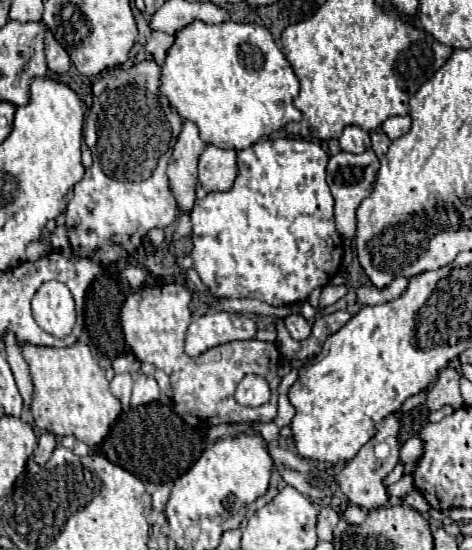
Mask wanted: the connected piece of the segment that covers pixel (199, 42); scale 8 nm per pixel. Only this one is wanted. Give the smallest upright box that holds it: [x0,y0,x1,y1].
[160,21,302,149]

